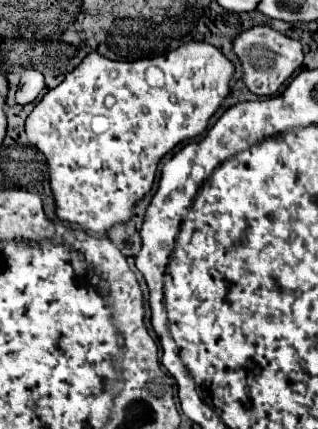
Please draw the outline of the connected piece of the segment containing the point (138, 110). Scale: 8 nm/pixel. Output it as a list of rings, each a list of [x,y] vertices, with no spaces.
[[[184,42],[168,54],[132,62],[116,62],[96,50],[90,52],[80,68],[68,72],[62,84],[46,92],[26,118],[26,138],[48,162],[56,216],[98,234],[132,220],[134,206],[152,188],[160,158],[178,142],[200,136],[206,130],[208,120],[230,94],[232,76],[234,64],[222,50],[206,42]]]

